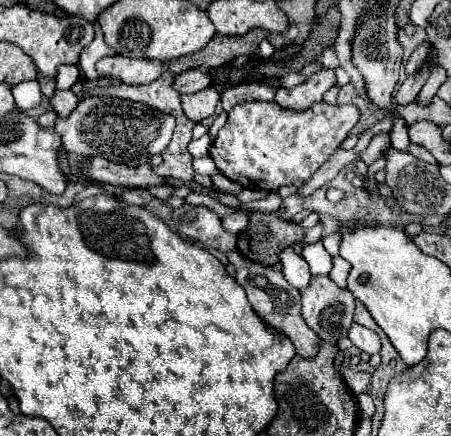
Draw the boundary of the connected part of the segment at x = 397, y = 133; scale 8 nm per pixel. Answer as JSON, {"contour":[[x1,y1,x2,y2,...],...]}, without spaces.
{"contour":[[395,117,393,119,393,127,389,131,391,137,391,145,399,151,407,151,409,147,409,137,407,137,407,123,403,117]]}

